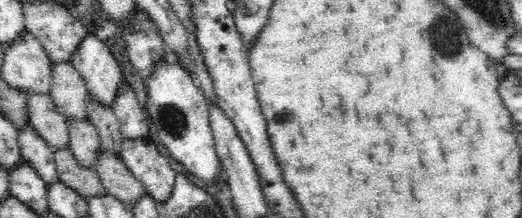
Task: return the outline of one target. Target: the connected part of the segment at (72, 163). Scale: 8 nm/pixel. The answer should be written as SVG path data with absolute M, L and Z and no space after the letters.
M70 147L53 151L59 179L66 185L75 188L84 199L103 195L106 192L97 170L94 167L82 167Z

